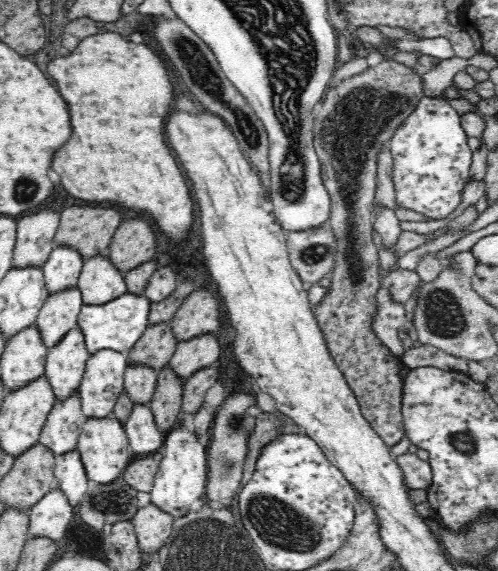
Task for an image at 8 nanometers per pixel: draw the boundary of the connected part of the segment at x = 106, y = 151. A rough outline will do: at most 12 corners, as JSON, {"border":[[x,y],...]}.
{"border":[[117,32],[47,63],[71,197],[186,242],[194,202],[164,140],[172,82]]}

